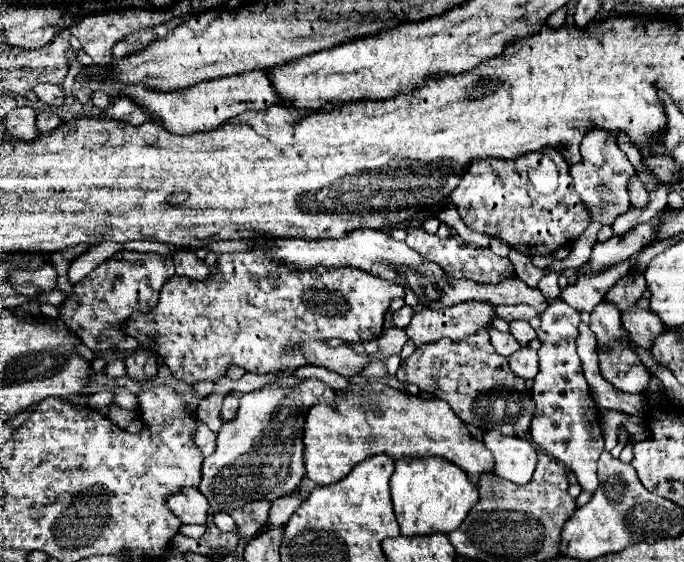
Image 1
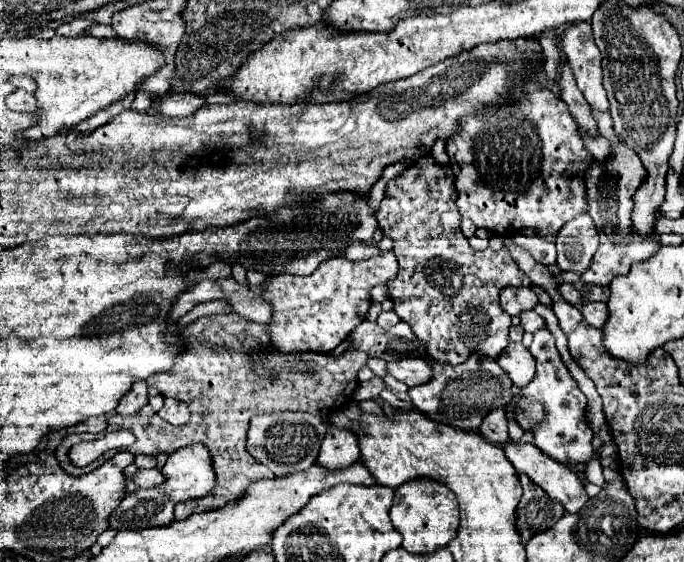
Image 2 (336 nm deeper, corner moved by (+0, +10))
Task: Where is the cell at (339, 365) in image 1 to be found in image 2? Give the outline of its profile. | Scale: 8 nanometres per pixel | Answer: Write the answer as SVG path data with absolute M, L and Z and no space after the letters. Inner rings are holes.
M402 353L402 358L385 361L387 363L387 373L394 376L396 380L404 382L410 388L430 380L428 360L420 360L416 356L410 356L410 353Z

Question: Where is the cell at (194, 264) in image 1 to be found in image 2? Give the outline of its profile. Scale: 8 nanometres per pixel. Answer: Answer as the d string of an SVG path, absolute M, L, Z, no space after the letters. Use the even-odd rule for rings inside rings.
M234 276L218 278L216 284L224 292L222 302L226 302L232 312L236 312L242 318L252 320L252 322L266 324L270 320L270 306L266 306L266 302L262 300L262 296L260 296L258 290L244 288L242 284L238 284L234 280Z

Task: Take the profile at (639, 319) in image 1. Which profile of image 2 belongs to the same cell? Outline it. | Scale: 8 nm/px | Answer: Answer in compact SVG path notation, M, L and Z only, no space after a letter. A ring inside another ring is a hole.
M588 302L582 308L582 314L586 318L586 322L594 328L602 328L608 320L608 306L604 302Z

